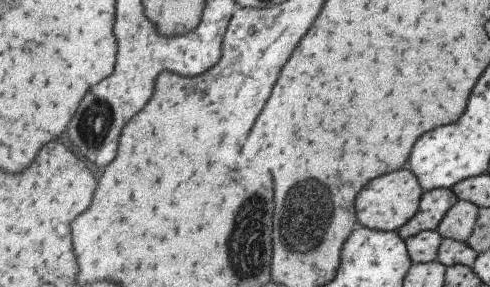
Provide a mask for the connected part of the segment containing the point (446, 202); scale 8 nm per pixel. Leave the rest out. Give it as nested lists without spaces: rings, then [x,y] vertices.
[[[436,188],[421,192],[418,211],[402,226],[397,234],[405,240],[424,230],[434,230],[448,211],[457,201],[451,188]]]

